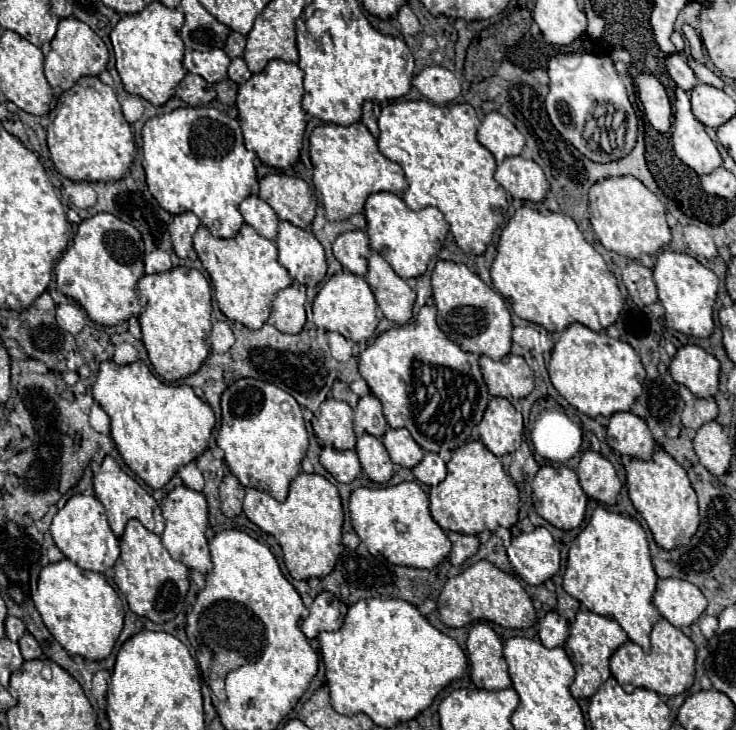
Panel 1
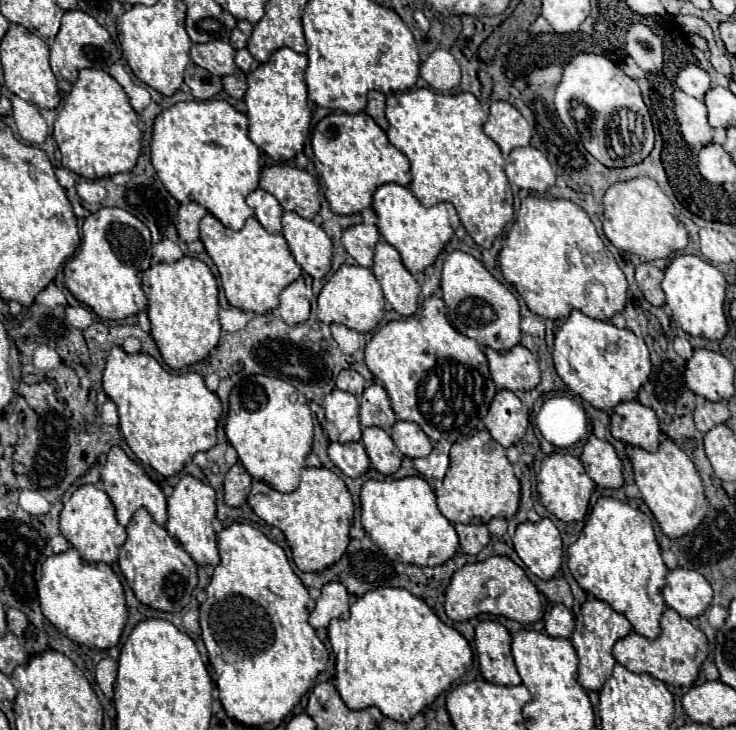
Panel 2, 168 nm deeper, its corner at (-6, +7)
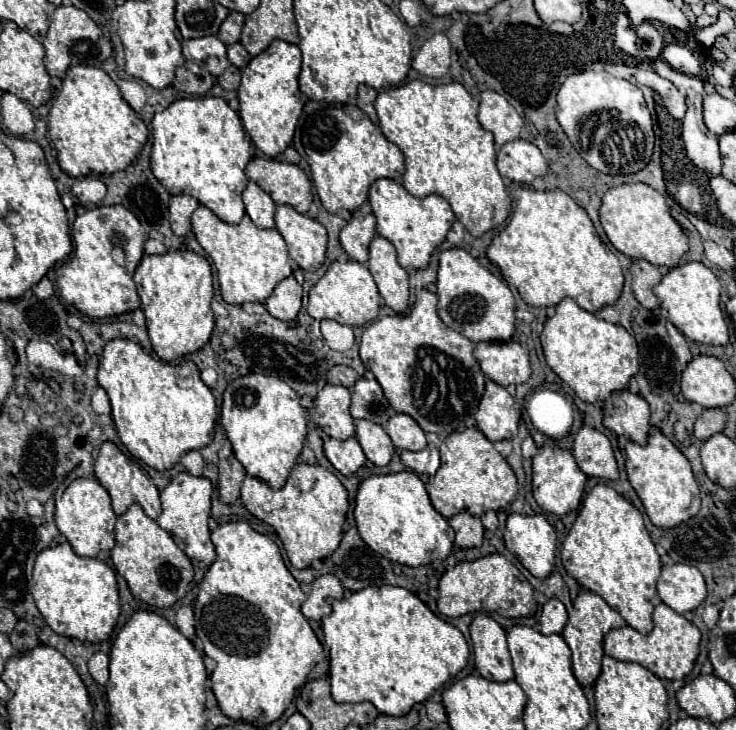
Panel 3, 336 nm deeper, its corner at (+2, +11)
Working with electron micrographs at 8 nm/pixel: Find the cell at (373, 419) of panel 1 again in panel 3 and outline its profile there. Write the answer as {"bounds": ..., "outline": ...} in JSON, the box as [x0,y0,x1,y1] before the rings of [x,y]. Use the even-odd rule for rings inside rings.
{"bounds":[350,377,390,425],"outline":[[[360,377],[352,387],[350,413],[354,419],[368,419],[384,425],[390,419],[390,405],[376,379]]]}

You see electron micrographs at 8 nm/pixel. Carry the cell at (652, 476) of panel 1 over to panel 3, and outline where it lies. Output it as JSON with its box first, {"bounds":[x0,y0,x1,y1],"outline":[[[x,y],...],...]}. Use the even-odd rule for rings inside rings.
{"bounds":[626,429,698,529],"outline":[[[658,429],[648,437],[648,443],[642,447],[638,443],[626,445],[626,473],[630,485],[640,497],[650,521],[660,529],[672,529],[680,523],[686,523],[698,513],[698,483],[692,475],[688,459],[664,437]]]}

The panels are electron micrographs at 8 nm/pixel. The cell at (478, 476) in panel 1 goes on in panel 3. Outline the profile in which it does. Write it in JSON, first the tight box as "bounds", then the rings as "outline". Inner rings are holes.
{"bounds":[428,427,516,519],"outline":[[[468,427],[460,433],[452,433],[440,445],[442,465],[434,475],[432,485],[428,487],[428,495],[434,509],[450,519],[456,513],[470,513],[474,517],[484,515],[486,511],[506,509],[516,497],[516,475],[506,463],[506,459],[494,449],[492,441],[478,427]]]}

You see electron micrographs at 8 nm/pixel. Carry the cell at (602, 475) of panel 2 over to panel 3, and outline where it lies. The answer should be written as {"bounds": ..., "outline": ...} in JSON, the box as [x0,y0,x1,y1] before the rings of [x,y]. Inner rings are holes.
{"bounds":[572,427,618,479],"outline":[[[582,427],[574,439],[572,455],[576,465],[588,477],[618,479],[618,465],[614,461],[614,451],[608,437],[592,427]]]}

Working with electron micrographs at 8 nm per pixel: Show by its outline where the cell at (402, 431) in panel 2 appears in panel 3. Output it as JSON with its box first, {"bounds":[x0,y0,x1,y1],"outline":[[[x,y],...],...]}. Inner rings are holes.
{"bounds":[384,415,426,451],"outline":[[[392,415],[388,419],[388,423],[384,425],[388,437],[392,439],[394,447],[398,449],[406,449],[406,451],[420,451],[426,447],[426,437],[424,431],[420,429],[420,425],[408,417],[408,415]]]}

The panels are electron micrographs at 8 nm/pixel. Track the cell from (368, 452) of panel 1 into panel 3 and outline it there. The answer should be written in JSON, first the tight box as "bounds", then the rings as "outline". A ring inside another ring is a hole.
{"bounds":[356,421,396,467],"outline":[[[356,421],[356,439],[362,445],[364,455],[380,467],[386,467],[396,451],[386,431],[372,421]]]}

